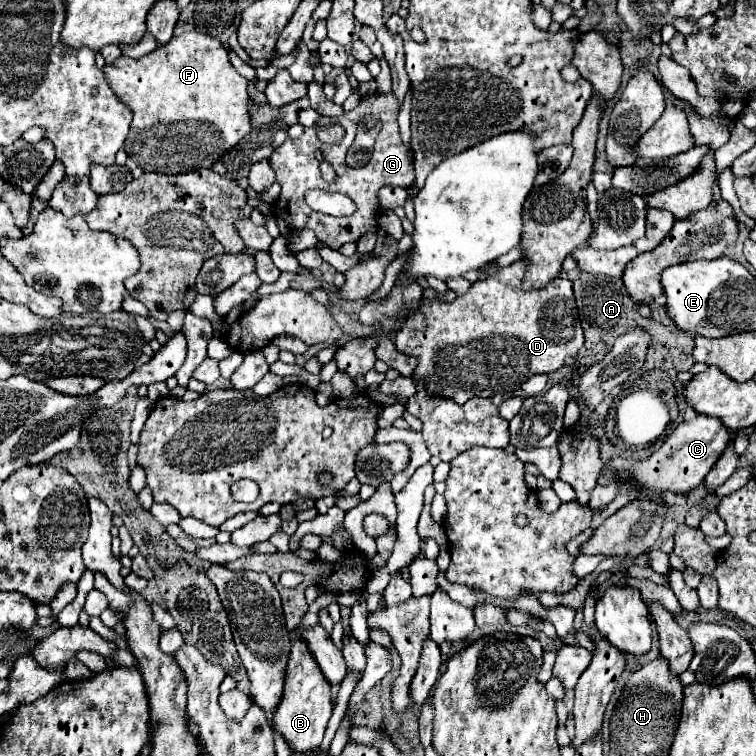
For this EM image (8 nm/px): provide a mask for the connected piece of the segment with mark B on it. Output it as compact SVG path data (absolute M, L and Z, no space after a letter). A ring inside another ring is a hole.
M304 639L292 641L292 651L286 667L286 681L284 681L284 695L272 719L274 729L290 743L294 751L312 751L322 743L328 719L332 715L332 691L330 683L324 679L308 643Z

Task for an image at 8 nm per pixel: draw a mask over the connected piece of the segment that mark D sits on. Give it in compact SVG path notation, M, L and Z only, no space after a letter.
M520 259L508 267L502 267L496 275L476 281L466 295L456 297L450 303L422 299L420 307L412 311L412 315L408 315L408 319L396 335L394 345L402 353L418 357L414 379L426 381L428 393L450 397L456 403L466 403L470 397L476 395L492 397L500 393L508 397L514 391L518 391L528 377L536 373L558 371L564 365L566 357L574 357L582 349L584 335L570 279L554 279L544 289L524 291L522 279L528 265L530 263L526 259Z

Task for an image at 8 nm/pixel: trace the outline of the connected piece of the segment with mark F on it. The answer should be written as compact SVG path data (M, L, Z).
M188 31L180 37L172 37L170 43L140 59L120 57L112 65L104 67L104 75L116 95L134 111L124 151L134 155L136 165L144 171L178 175L200 167L212 167L224 153L228 153L252 131L248 79L232 67L226 47L218 39L212 39L204 33Z

